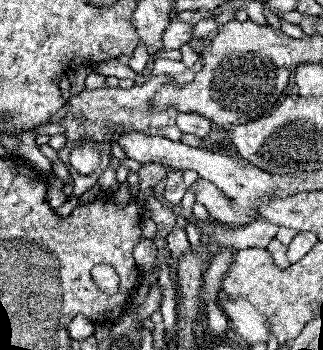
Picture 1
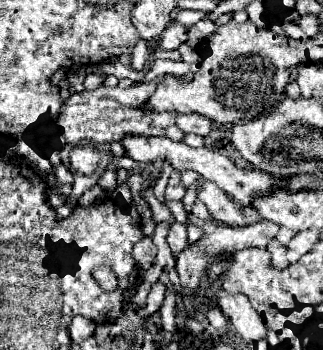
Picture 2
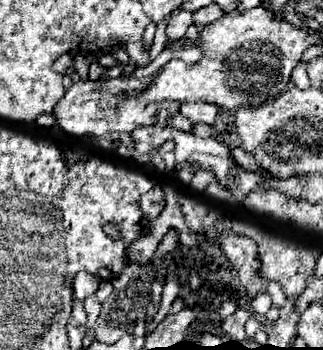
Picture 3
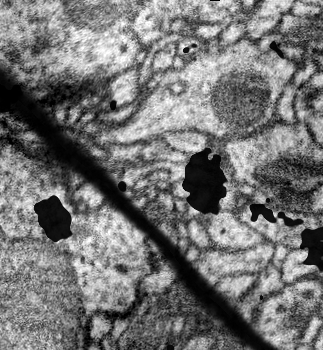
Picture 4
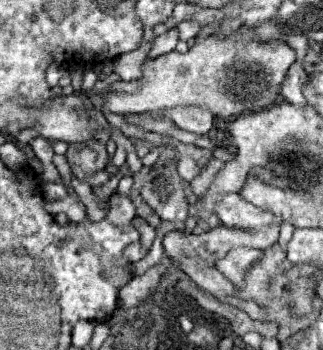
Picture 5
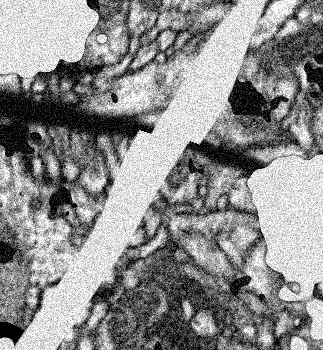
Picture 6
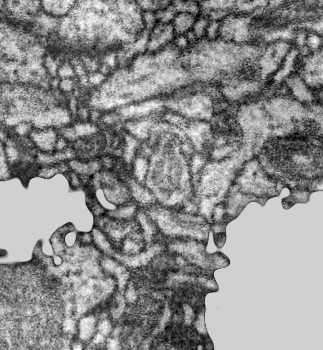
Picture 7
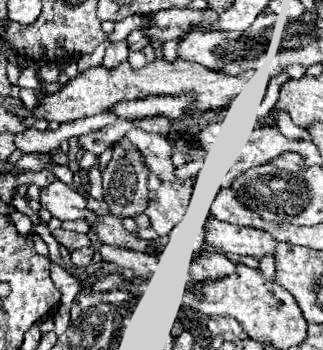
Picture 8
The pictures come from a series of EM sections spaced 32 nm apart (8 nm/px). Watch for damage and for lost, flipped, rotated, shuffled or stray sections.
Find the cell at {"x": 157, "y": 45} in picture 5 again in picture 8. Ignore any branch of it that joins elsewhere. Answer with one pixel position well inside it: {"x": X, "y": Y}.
{"x": 118, "y": 51}

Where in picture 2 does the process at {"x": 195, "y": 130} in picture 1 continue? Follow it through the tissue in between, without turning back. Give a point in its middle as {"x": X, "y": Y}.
{"x": 190, "y": 124}

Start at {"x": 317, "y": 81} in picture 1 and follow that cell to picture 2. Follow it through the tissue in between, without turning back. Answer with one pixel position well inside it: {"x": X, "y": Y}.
{"x": 314, "y": 82}

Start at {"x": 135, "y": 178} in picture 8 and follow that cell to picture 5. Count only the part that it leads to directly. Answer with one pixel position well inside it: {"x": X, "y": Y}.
{"x": 165, "y": 196}

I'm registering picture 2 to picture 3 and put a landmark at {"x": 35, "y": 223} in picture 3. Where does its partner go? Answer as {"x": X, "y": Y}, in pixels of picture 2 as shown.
{"x": 28, "y": 272}

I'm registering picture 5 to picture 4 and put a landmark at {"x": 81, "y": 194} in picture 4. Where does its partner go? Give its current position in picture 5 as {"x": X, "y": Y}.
{"x": 59, "y": 206}

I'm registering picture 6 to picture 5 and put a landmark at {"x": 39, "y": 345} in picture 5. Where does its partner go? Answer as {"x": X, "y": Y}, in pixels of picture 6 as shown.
{"x": 6, "y": 305}

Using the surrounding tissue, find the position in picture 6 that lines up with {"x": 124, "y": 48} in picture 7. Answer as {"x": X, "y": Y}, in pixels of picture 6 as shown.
{"x": 105, "y": 69}

